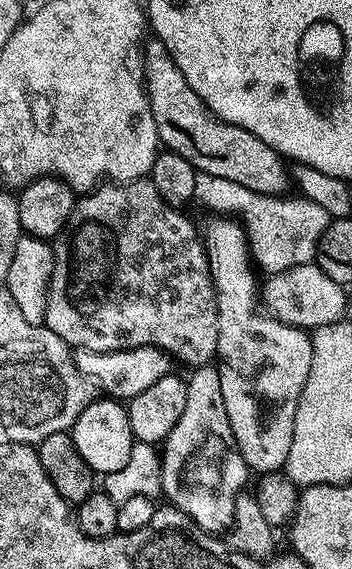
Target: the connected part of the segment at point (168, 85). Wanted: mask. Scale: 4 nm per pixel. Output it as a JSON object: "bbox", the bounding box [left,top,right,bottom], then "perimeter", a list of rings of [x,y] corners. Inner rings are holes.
{"bbox":[141,39,293,197],"perimeter":[[[144,39],[141,44],[143,87],[147,90],[149,110],[153,110],[160,145],[181,154],[198,172],[219,175],[257,194],[286,197],[292,191],[290,188],[293,188],[289,168],[287,172],[288,161],[261,142],[257,134],[249,134],[249,130],[233,126],[213,114],[197,90],[185,82],[185,74],[181,74],[177,62],[173,62],[169,50],[165,50],[165,42],[150,39]]]}

